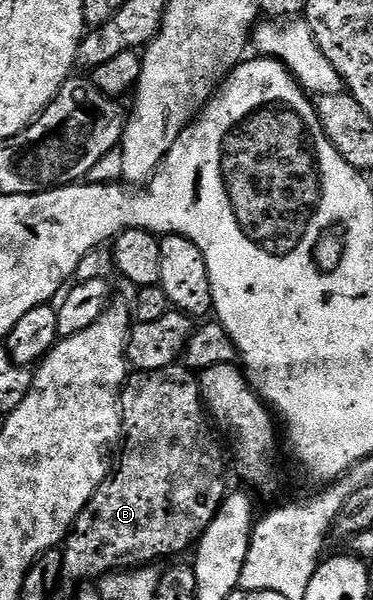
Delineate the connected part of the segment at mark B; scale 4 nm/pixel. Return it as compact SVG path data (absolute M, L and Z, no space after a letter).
M176 365L165 369L157 369L156 371L140 371L132 374L127 382L123 384L121 406L123 408L123 433L121 446L117 451L117 458L114 460L107 480L95 490L89 505L85 505L82 513L75 518L75 525L71 528L65 540L65 546L62 548L63 573L68 580L71 578L83 579L79 581L95 581L116 571L158 564L158 559L163 559L166 555L173 554L174 551L183 551L187 546L190 548L192 544L202 537L204 529L211 524L213 517L229 494L229 488L227 488L227 463L223 460L224 444L222 442L219 444L215 440L216 432L213 430L212 424L209 422L208 412L205 410L203 392L199 389L199 380L186 367Z

